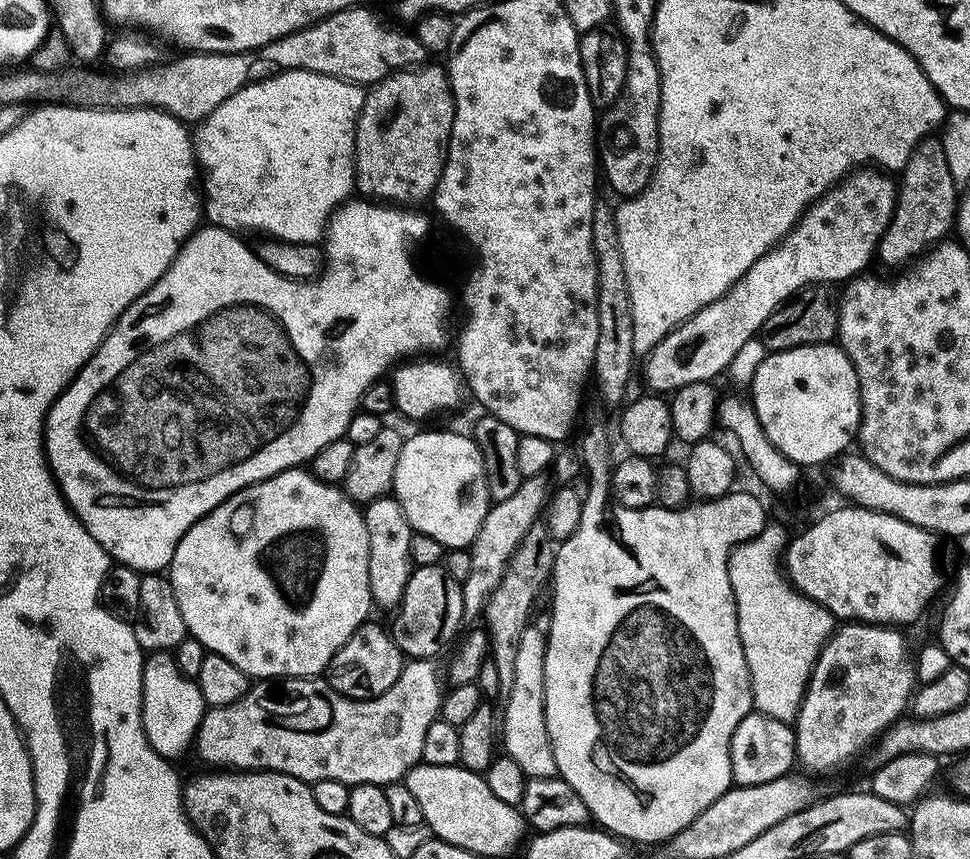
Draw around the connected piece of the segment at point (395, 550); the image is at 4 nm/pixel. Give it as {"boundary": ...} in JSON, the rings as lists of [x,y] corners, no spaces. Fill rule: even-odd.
{"boundary":[[[385,498],[375,500],[367,505],[364,521],[370,534],[370,590],[372,603],[377,609],[389,608],[395,610],[400,607],[402,598],[406,594],[406,586],[410,582],[414,571],[411,556],[411,542],[414,529],[408,523],[406,510],[402,510],[399,500]]]}

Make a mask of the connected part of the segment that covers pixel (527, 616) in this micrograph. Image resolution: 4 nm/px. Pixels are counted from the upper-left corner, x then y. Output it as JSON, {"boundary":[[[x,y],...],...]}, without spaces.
{"boundary":[[[540,521],[530,528],[521,546],[515,551],[510,566],[503,576],[498,590],[491,595],[484,608],[483,621],[490,636],[490,658],[498,669],[500,679],[500,696],[497,705],[504,707],[509,704],[511,691],[514,688],[516,673],[516,657],[524,631],[532,620],[532,608],[544,586],[553,579],[556,568],[556,544],[549,533],[545,521]]]}

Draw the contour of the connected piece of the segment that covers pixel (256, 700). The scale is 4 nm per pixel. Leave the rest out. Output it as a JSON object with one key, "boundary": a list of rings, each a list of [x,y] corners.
{"boundary":[[[412,662],[394,682],[386,694],[375,700],[349,700],[333,692],[320,678],[288,678],[284,688],[269,696],[249,694],[237,704],[225,708],[213,708],[205,715],[200,728],[198,744],[204,747],[204,756],[224,770],[242,772],[277,772],[290,778],[298,778],[304,784],[315,786],[333,780],[349,786],[378,784],[389,786],[407,777],[408,771],[424,759],[422,746],[426,746],[426,734],[434,722],[441,719],[441,705],[446,697],[442,682],[442,668],[436,662]]]}

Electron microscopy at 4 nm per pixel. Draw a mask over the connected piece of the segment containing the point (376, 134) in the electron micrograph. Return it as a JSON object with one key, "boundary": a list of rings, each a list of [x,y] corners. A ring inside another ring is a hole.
{"boundary":[[[421,66],[406,72],[395,72],[382,83],[375,85],[365,95],[364,109],[360,115],[360,121],[356,127],[356,187],[361,197],[373,202],[387,202],[392,206],[424,206],[436,195],[436,187],[440,185],[442,174],[446,170],[448,161],[448,151],[450,150],[450,138],[454,130],[454,114],[456,113],[456,103],[452,93],[452,83],[448,81],[448,73],[443,67],[432,68],[433,66]]]}

